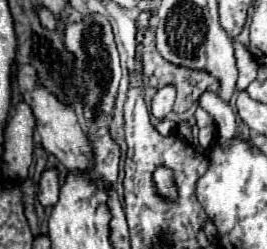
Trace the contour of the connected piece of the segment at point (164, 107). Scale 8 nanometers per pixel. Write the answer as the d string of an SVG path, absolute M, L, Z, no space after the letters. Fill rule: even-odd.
M162 87L162 89L158 89L158 93L154 95L154 99L152 99L152 105L150 105L150 111L152 111L152 115L158 119L158 121L162 121L170 111L172 111L172 105L174 105L174 97L176 97L176 91L174 91L174 87Z

